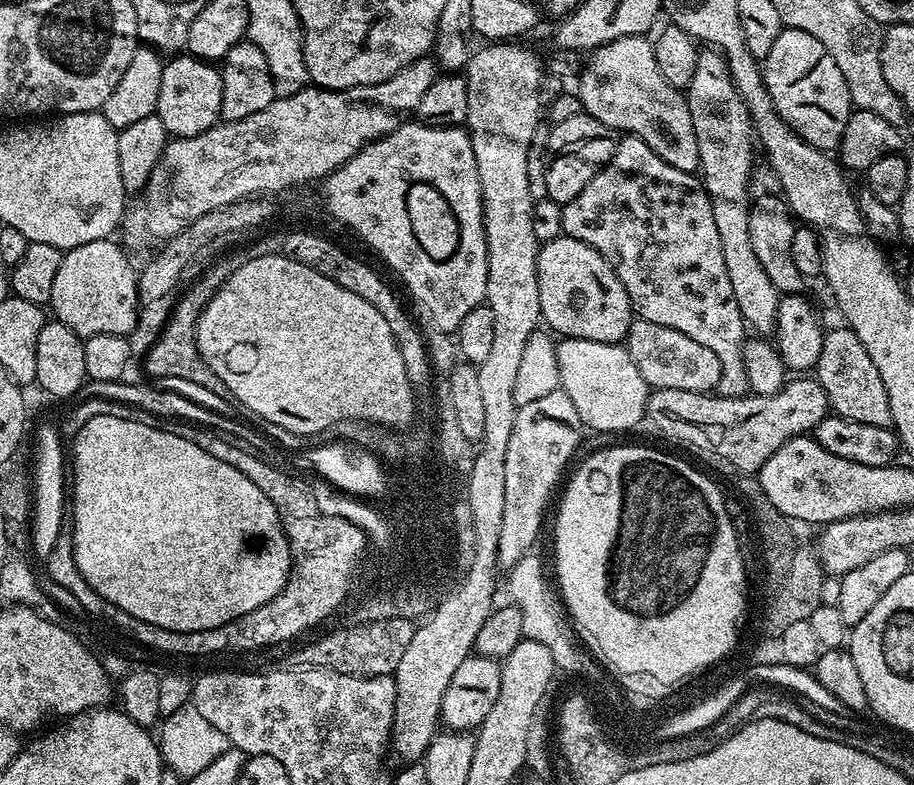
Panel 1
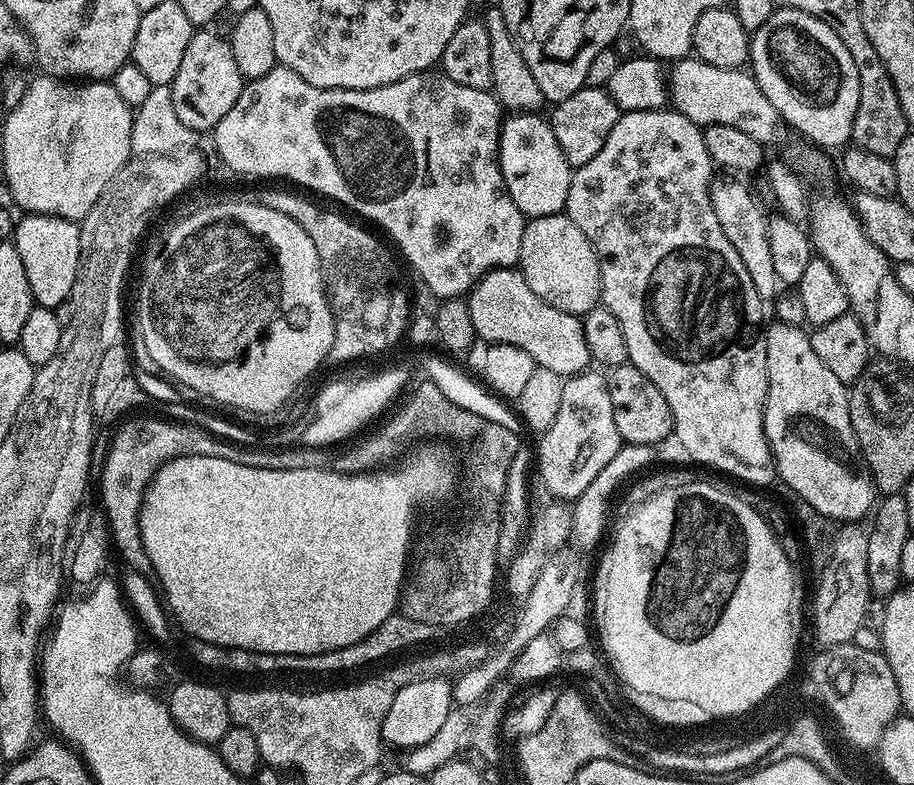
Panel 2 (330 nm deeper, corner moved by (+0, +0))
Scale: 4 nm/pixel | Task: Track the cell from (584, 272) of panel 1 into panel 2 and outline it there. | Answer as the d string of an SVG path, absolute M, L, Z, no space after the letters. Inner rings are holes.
M567 214L533 216L525 223L518 270L538 298L571 316L583 318L601 303L600 259Z

